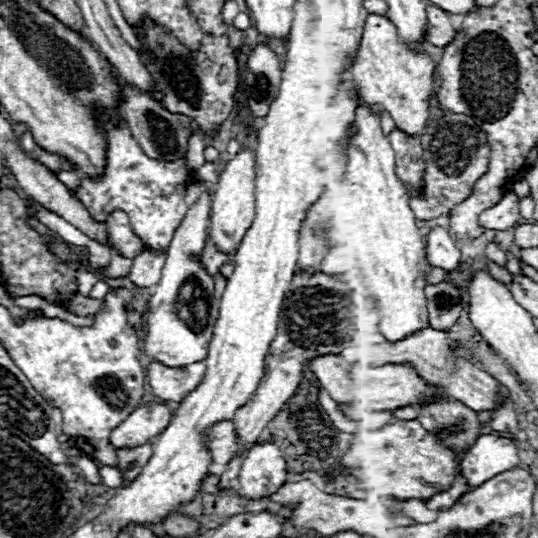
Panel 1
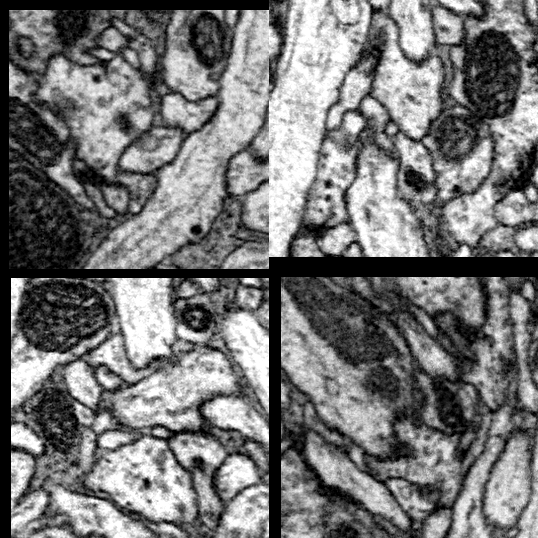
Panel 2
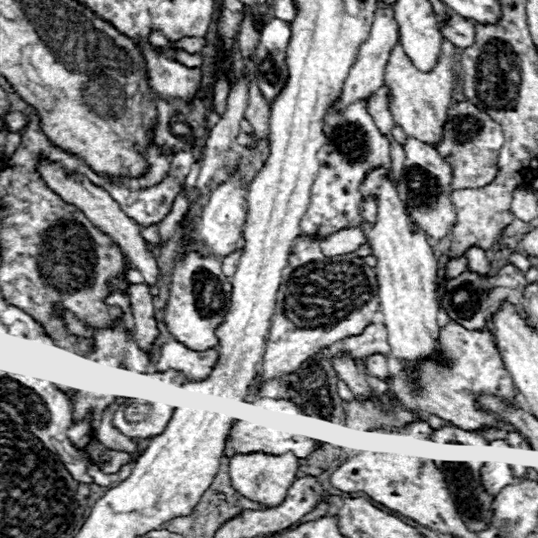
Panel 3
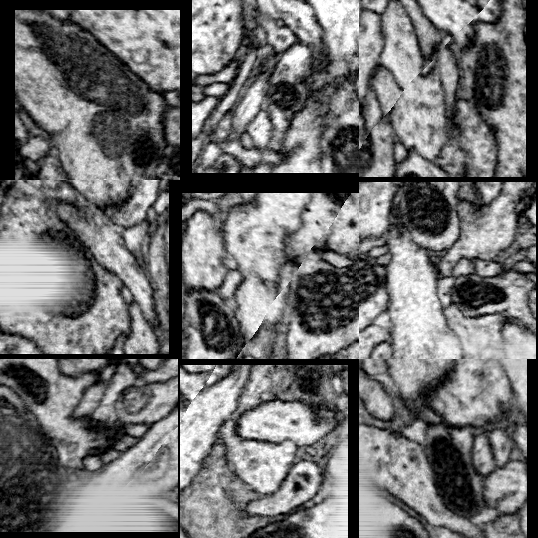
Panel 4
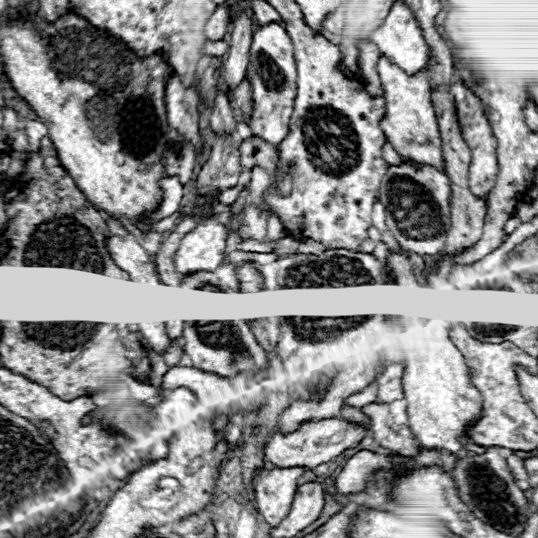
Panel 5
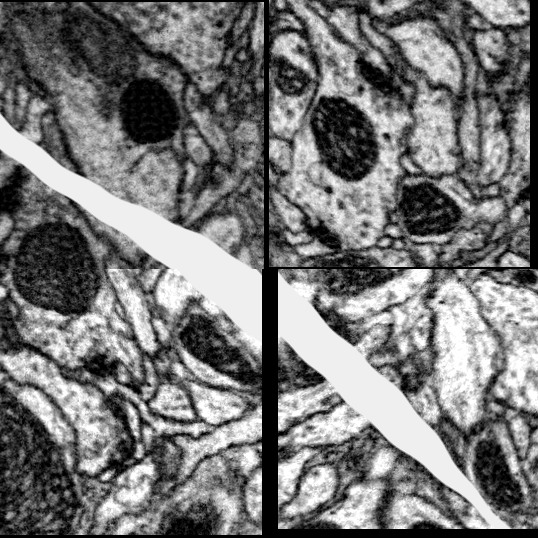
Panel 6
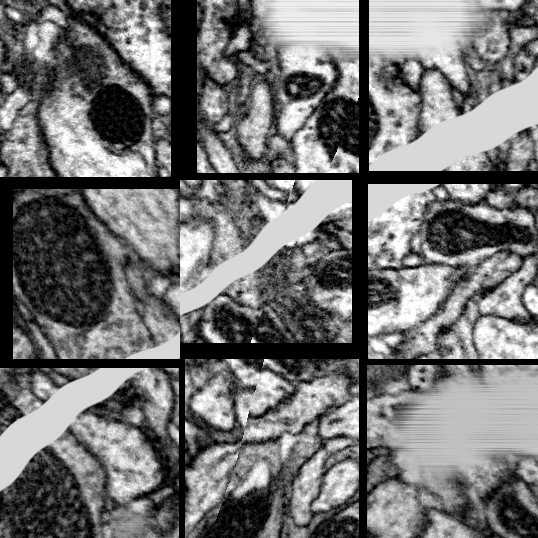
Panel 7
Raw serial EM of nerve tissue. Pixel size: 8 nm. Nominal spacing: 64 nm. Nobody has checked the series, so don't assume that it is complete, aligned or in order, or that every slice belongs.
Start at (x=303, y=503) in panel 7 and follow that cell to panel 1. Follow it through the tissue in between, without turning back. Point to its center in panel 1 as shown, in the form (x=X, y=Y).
(x=264, y=472)

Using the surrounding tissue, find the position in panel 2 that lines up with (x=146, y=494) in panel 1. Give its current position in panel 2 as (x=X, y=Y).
(x=154, y=226)

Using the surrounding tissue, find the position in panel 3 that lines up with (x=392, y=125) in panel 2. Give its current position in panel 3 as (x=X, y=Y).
(x=396, y=123)

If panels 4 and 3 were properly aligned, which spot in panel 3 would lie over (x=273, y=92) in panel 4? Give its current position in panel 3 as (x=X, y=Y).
(x=263, y=68)

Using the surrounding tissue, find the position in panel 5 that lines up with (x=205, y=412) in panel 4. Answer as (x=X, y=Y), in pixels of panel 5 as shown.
(x=215, y=429)

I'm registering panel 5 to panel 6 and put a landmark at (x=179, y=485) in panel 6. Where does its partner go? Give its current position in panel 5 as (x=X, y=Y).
(x=207, y=488)

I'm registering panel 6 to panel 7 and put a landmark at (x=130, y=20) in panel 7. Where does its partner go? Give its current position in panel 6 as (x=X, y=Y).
(x=162, y=11)

